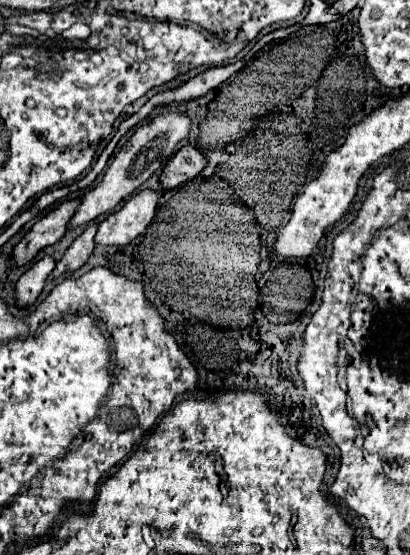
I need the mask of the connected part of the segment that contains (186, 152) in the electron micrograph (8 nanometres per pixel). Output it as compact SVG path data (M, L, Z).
M182 146L168 162L168 166L164 166L164 172L162 172L162 186L164 188L178 188L182 186L184 182L196 178L204 168L206 168L208 160L206 156L194 148L194 146Z

